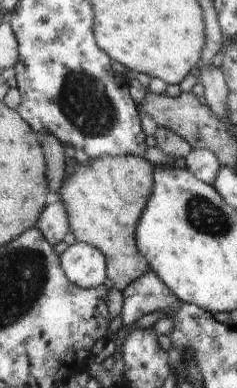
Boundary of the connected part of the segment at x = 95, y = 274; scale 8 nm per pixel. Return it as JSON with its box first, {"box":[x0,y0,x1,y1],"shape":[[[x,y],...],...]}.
{"box":[61,241,108,288],"shape":[[[77,241],[69,245],[61,257],[67,276],[81,288],[108,283],[104,254],[92,244]]]}

